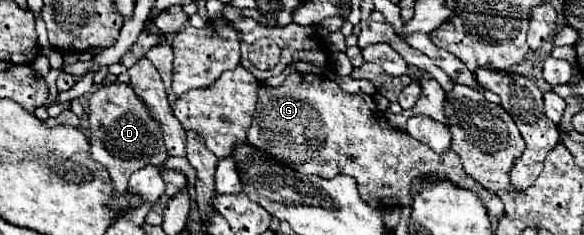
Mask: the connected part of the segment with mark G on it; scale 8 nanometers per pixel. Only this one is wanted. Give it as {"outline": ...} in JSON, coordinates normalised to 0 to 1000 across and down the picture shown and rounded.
{"outline":[[[503,306],[490,323],[490,340],[476,374],[442,374],[442,434],[432,494],[432,528],[425,553],[425,613],[438,638],[459,655],[479,698],[490,698],[524,749],[545,745],[555,762],[567,762],[579,740],[603,749],[613,783],[616,843],[634,868],[637,885],[661,894],[675,877],[702,877],[702,783],[712,757],[743,732],[750,757],[771,757],[781,791],[808,809],[832,877],[839,928],[853,928],[863,911],[863,868],[842,817],[832,817],[818,774],[798,749],[791,689],[784,681],[781,647],[747,655],[729,613],[699,579],[699,562],[678,553],[664,528],[661,494],[644,460],[644,434],[630,400],[596,400],[575,349],[562,340],[548,315],[514,315]]]}

